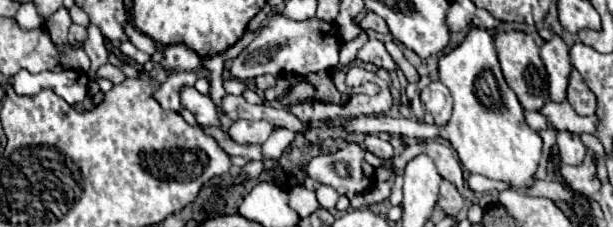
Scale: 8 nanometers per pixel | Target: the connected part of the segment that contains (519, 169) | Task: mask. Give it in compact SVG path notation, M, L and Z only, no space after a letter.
M471 28L459 46L439 58L439 82L443 82L453 96L453 116L445 128L423 124L421 120L407 118L389 118L389 116L361 116L351 118L339 128L349 134L401 134L417 138L447 138L457 150L461 164L469 172L477 172L487 178L505 180L515 190L523 190L533 184L533 174L541 158L541 138L535 130L525 124L523 108L515 92L507 86L493 38L483 28Z

